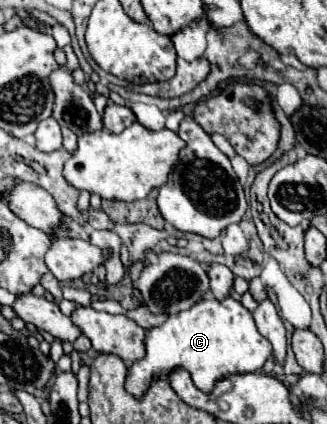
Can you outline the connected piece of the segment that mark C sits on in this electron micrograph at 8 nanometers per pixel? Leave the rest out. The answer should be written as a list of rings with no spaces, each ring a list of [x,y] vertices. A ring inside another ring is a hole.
[[[232,297],[224,301],[204,299],[196,303],[196,307],[182,311],[176,317],[168,317],[160,327],[148,331],[146,357],[130,365],[126,389],[128,393],[140,397],[148,389],[150,381],[158,379],[158,375],[166,377],[176,367],[184,367],[190,371],[196,387],[208,393],[224,375],[260,371],[270,357],[272,345],[258,333],[252,311]]]

